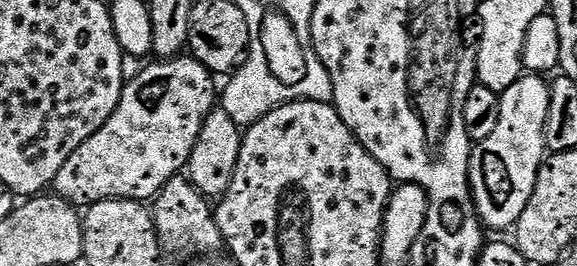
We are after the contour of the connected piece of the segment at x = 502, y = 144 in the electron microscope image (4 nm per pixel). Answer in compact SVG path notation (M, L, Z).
M525 73L515 81L515 85L511 85L511 89L500 92L500 96L499 125L495 125L487 141L476 144L469 153L469 187L473 191L473 204L478 219L490 232L516 228L523 209L527 209L527 201L531 201L531 193L535 193L537 174L547 155L545 126L549 108L549 83L540 75Z

